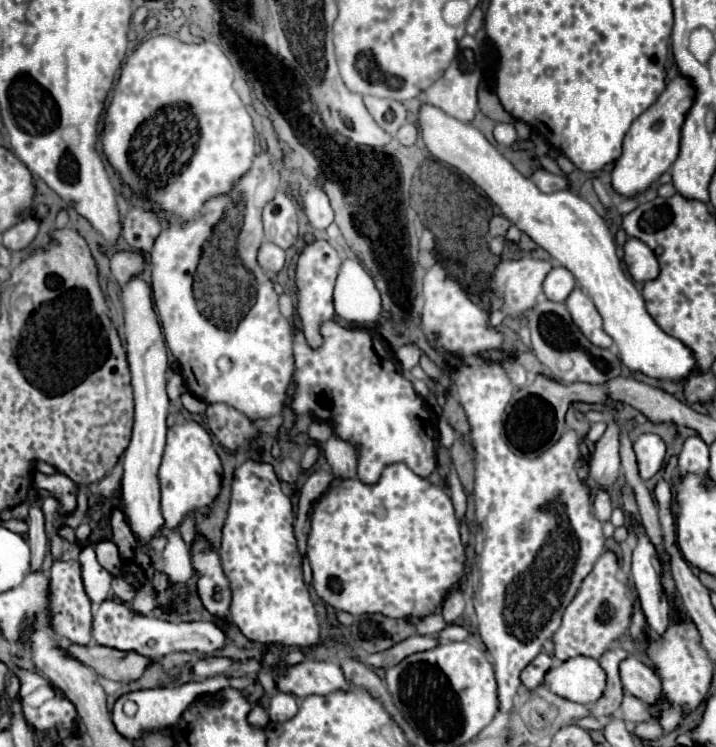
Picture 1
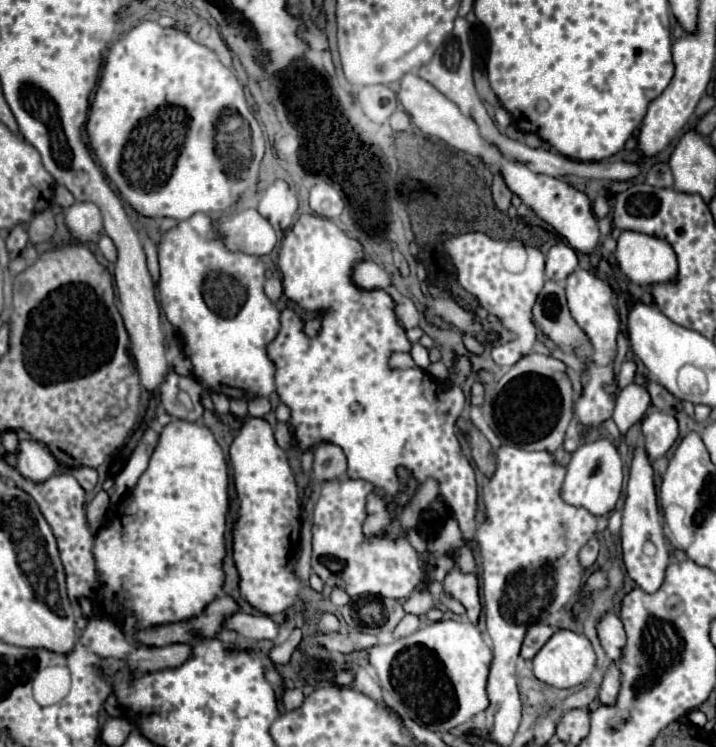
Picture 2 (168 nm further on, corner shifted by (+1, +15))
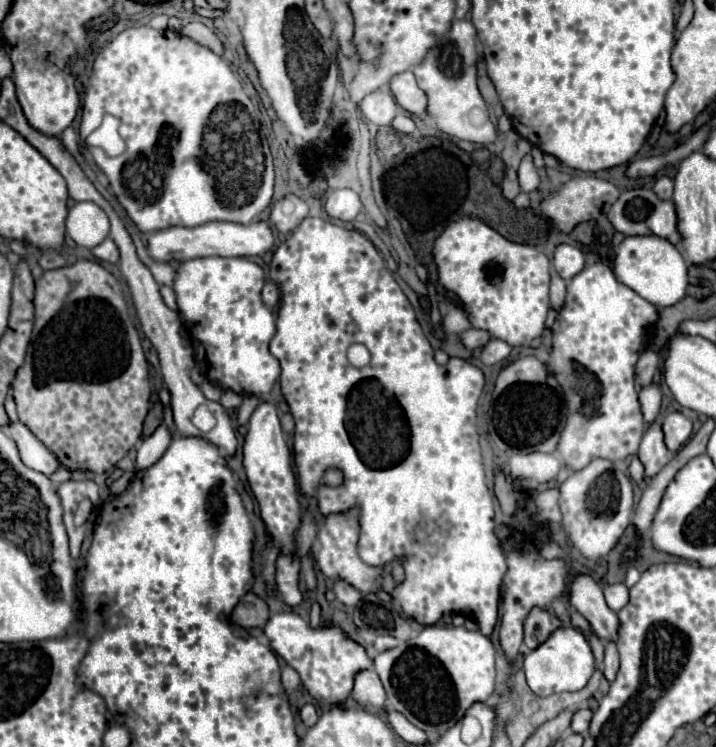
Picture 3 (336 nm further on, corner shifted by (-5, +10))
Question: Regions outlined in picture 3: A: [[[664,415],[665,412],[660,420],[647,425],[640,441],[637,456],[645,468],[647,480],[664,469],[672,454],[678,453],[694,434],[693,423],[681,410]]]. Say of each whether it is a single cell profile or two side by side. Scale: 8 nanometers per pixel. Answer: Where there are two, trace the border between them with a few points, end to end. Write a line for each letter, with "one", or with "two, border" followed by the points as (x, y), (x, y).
A: two, border (660, 420), (665, 446), (672, 453)

